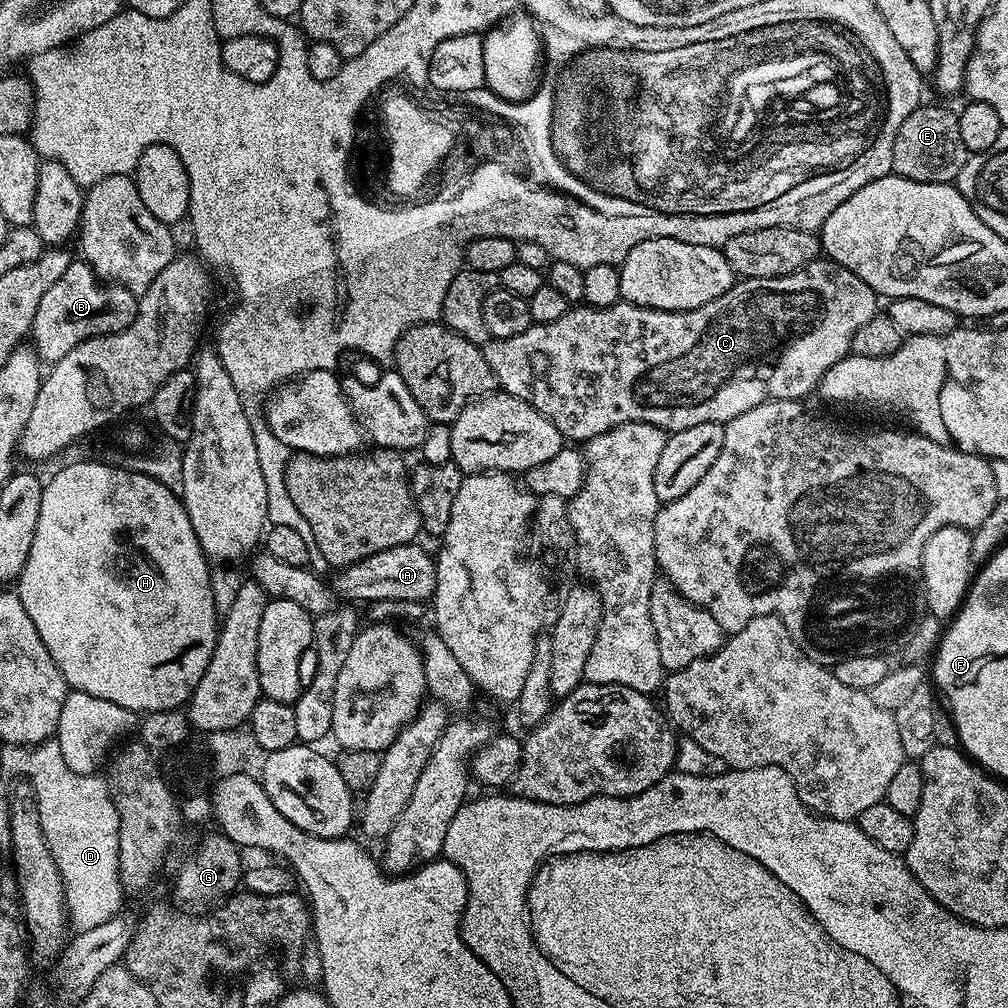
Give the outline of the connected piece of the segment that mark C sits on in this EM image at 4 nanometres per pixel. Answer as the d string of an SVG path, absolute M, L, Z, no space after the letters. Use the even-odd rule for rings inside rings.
M817 258L811 260L804 268L799 268L794 274L786 274L778 278L766 278L765 280L750 280L740 278L733 283L726 294L706 302L706 306L698 306L694 310L685 312L667 312L666 310L654 310L646 306L638 306L621 302L611 304L605 308L590 308L587 306L569 307L562 318L555 322L546 322L545 324L534 324L522 334L514 334L514 338L489 339L488 343L483 345L484 357L486 362L490 362L490 370L494 370L494 378L497 385L508 395L534 406L538 414L542 414L554 426L558 426L560 435L568 442L587 442L598 434L606 434L614 426L622 426L626 422L646 422L658 426L666 434L690 430L690 426L702 426L702 422L714 422L715 424L725 425L728 421L738 418L738 414L746 414L746 410L754 410L767 400L799 400L803 401L804 396L811 392L815 393L820 387L820 379L834 366L839 360L844 359L852 351L854 334L870 322L870 318L878 315L878 297L876 291L858 274L846 270L846 266L835 264L827 258Z

